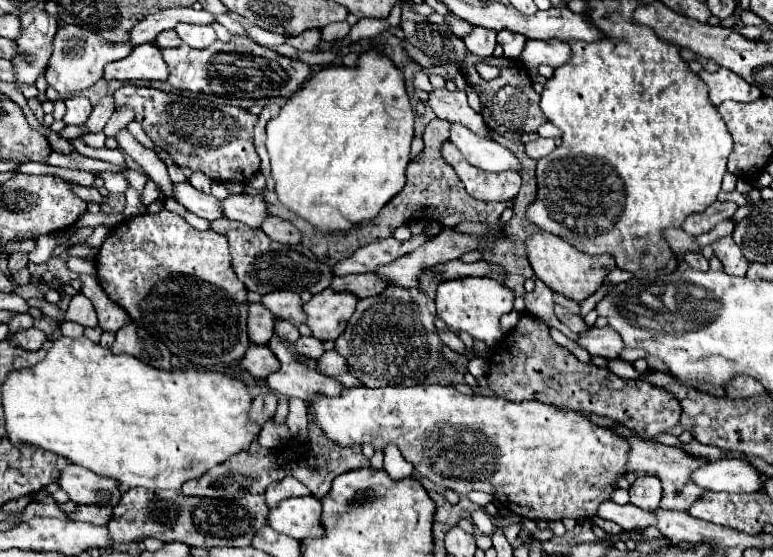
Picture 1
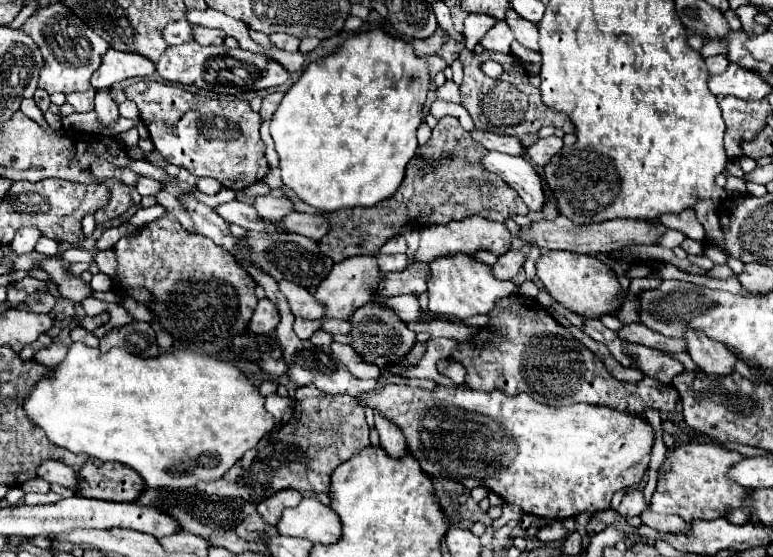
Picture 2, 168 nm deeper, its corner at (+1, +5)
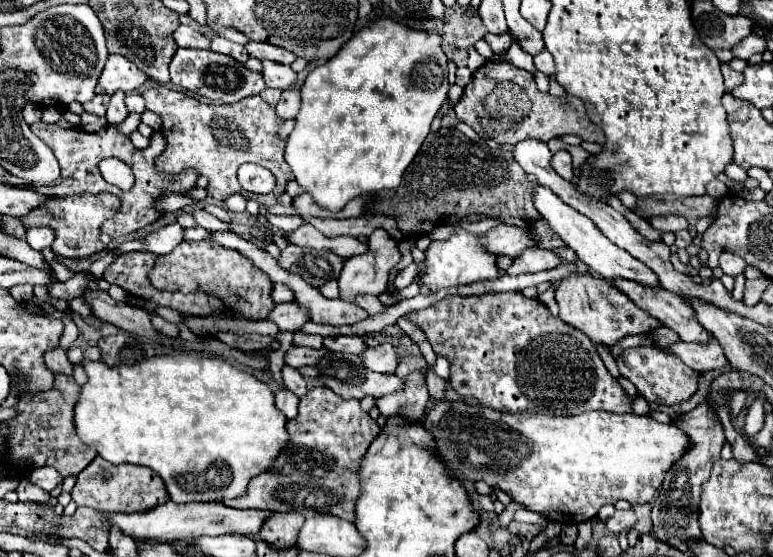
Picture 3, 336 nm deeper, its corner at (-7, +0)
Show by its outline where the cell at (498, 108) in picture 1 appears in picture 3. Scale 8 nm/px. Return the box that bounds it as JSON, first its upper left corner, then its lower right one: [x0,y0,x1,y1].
[453,62,603,144]

